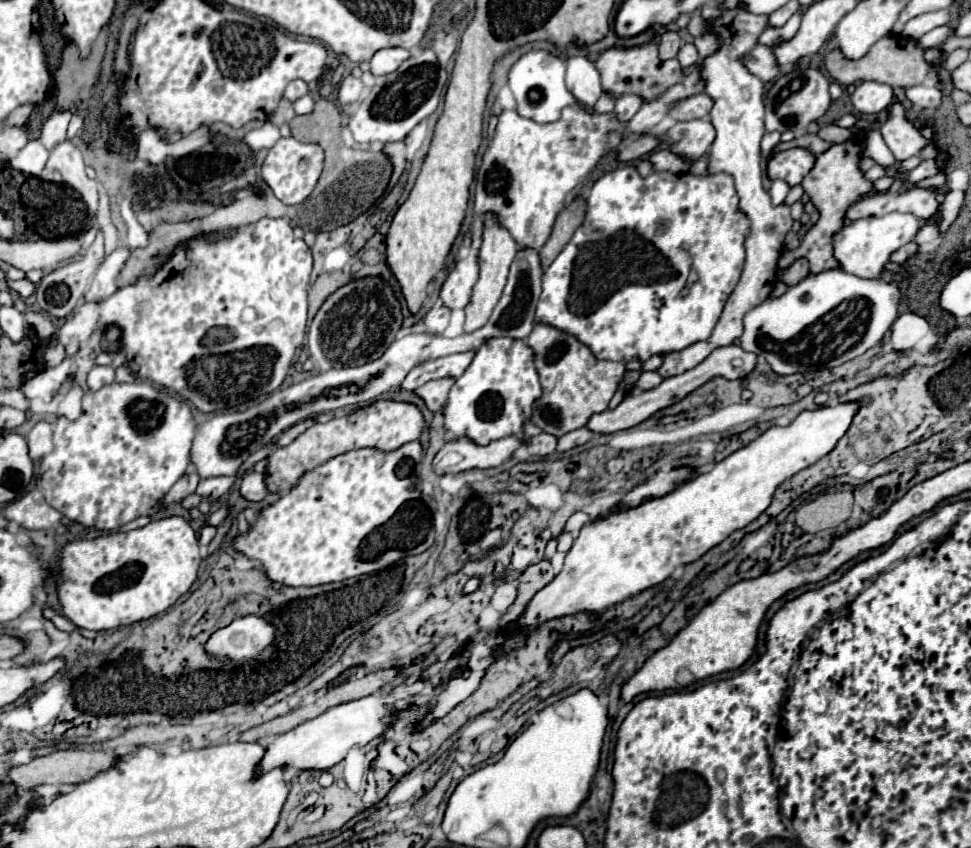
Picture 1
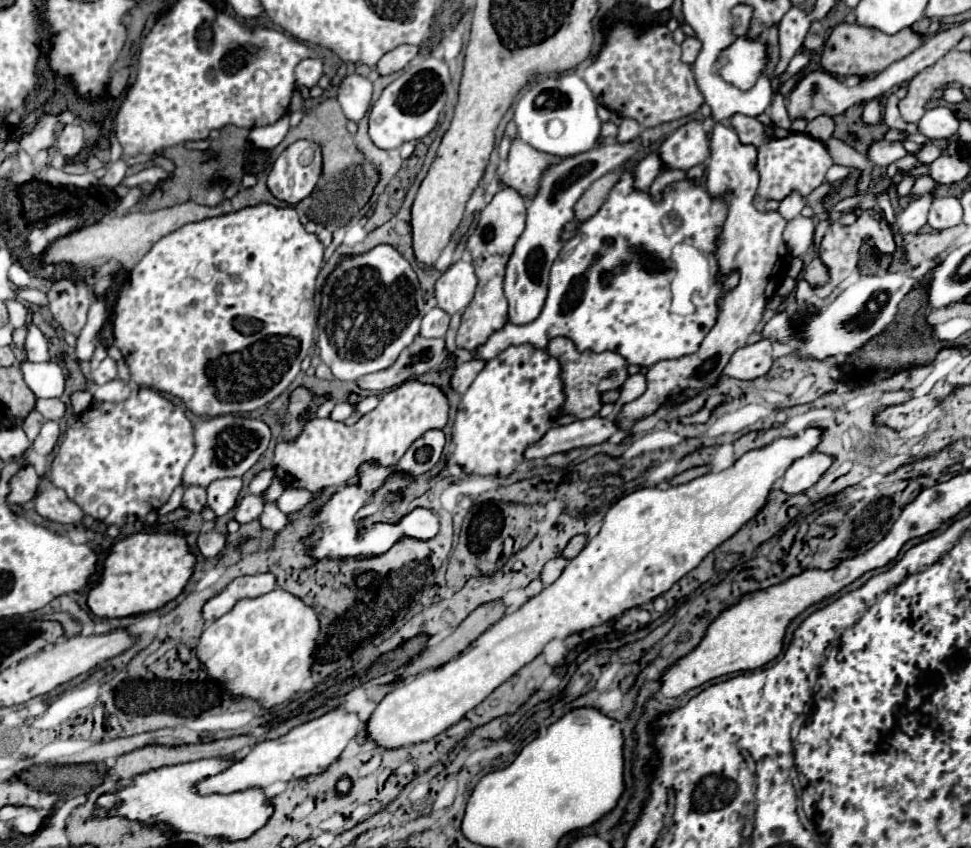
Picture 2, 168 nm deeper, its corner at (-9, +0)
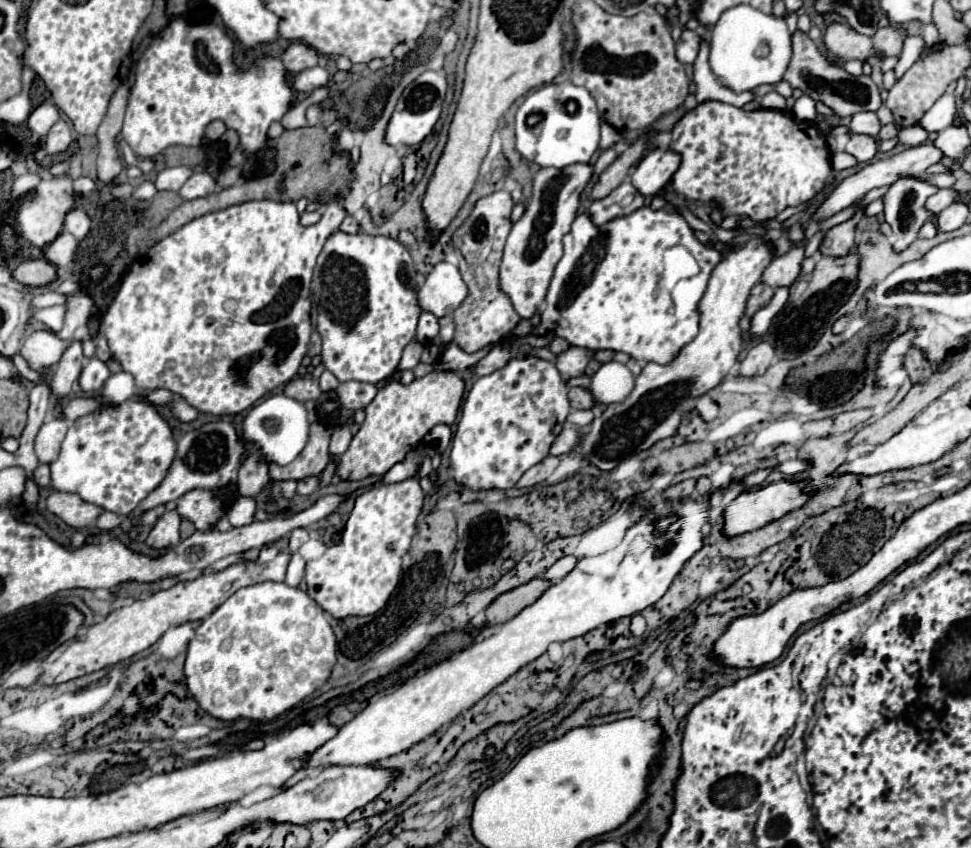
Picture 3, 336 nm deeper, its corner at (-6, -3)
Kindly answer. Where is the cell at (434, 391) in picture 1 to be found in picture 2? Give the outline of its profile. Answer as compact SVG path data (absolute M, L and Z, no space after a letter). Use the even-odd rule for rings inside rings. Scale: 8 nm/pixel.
M472 359L468 363L460 363L456 369L452 369L452 387L462 395L474 381L474 377L484 369L486 361Z

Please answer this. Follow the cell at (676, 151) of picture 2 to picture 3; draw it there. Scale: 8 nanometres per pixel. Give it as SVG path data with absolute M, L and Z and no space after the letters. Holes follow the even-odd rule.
M655 148L635 168L631 180L643 196L655 196L667 186L681 166L681 156L671 148Z

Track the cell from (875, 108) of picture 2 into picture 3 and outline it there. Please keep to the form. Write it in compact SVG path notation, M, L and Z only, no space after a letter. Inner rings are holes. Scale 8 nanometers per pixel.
M857 112L851 118L849 130L853 134L869 134L869 136L877 138L877 134L881 130L881 124L879 124L879 118L877 118L875 112Z

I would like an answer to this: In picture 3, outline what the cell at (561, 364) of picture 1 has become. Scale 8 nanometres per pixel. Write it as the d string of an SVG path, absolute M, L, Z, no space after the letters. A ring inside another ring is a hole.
M571 346L571 348L567 348L565 352L557 354L555 366L557 366L557 370L561 372L563 382L569 382L571 378L581 376L583 370L585 370L585 366L587 366L593 358L595 358L595 352L593 352L593 350Z

